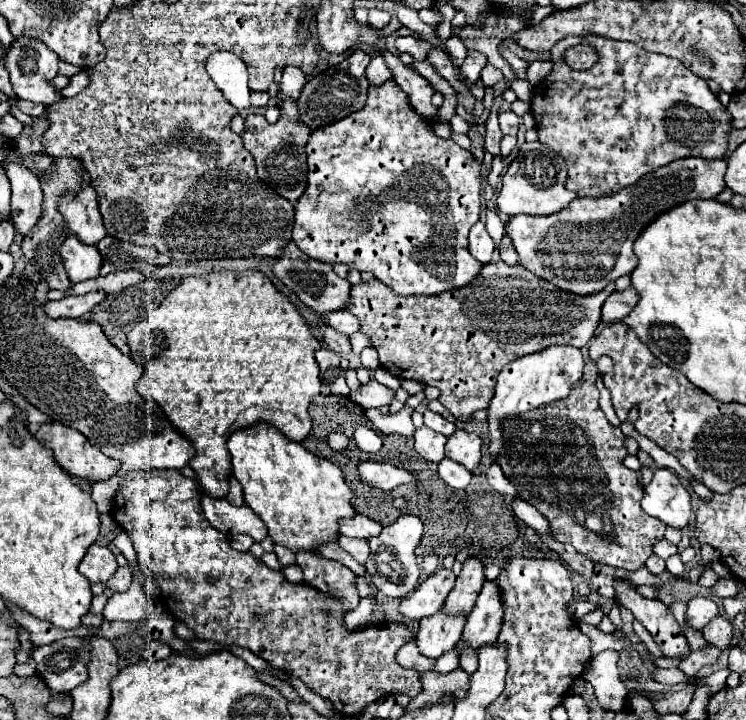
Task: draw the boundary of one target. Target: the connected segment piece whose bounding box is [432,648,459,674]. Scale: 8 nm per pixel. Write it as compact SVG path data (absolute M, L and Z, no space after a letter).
M453 648L436 660L436 666L434 666L434 669L432 670L435 670L441 674L445 674L457 668L458 665L459 658L456 656L455 648Z

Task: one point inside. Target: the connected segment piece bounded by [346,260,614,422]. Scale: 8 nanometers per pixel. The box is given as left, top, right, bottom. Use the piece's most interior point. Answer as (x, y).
(458, 341)

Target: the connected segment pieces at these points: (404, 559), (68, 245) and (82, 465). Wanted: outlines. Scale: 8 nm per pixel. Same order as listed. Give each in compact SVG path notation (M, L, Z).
M400 514L396 522L390 526L384 526L382 532L368 540L370 546L370 560L366 560L366 572L368 580L386 596L404 598L408 592L412 592L420 578L420 568L416 564L416 546L422 538L422 522L418 516L412 514Z
M68 236L60 246L60 256L64 262L64 268L68 272L68 278L72 282L84 282L98 276L98 270L102 266L100 252L96 246L82 244L78 238Z
M46 422L46 424L40 424L34 432L36 440L50 448L54 452L54 458L56 462L70 474L74 476L80 476L80 478L88 478L88 480L108 480L118 468L120 468L120 462L102 454L98 448L90 446L90 442L86 440L86 436L82 432L74 432L74 428L66 428L64 424L58 424L58 422Z

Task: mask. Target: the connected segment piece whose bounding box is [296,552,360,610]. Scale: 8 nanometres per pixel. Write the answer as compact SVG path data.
M298 552L296 560L304 572L304 582L330 594L342 598L344 610L356 608L360 596L354 586L354 574L344 564L336 560L326 560L318 552Z

